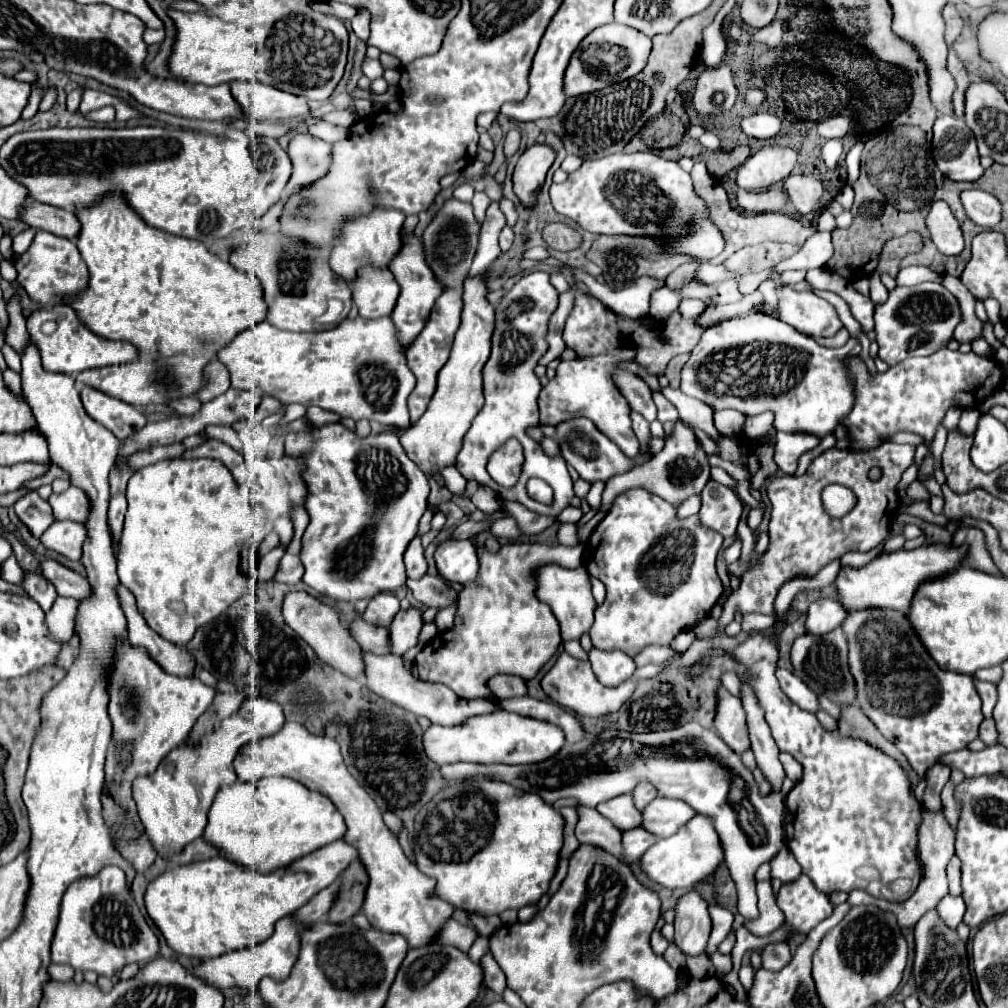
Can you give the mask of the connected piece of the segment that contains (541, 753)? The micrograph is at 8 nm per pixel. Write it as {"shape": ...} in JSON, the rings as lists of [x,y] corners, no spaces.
{"shape":[[[508,711],[474,716],[452,728],[432,724],[422,734],[422,748],[426,750],[426,756],[434,760],[434,764],[438,766],[452,762],[530,764],[552,758],[562,746],[564,746],[564,734],[556,726]]]}

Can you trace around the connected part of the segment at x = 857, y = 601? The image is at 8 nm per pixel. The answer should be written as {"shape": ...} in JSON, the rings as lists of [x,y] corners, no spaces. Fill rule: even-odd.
{"shape":[[[924,544],[924,546],[910,550],[910,552],[896,550],[892,554],[880,554],[862,568],[842,566],[838,576],[832,582],[836,588],[834,598],[846,610],[846,614],[852,614],[854,610],[870,610],[870,608],[906,612],[918,584],[928,578],[936,578],[940,574],[946,574],[946,572],[958,568],[960,562],[964,560],[964,554],[966,554],[966,548]]]}

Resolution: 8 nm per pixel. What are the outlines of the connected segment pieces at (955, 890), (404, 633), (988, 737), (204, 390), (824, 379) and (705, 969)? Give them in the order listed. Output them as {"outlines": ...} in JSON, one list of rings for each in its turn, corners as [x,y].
{"outlines":[[[[954,856],[954,858],[948,862],[946,874],[948,874],[950,892],[952,892],[952,894],[960,894],[960,858],[958,858],[958,856]]],[[[406,610],[406,612],[398,612],[388,628],[390,632],[390,652],[396,656],[402,656],[404,652],[408,652],[410,648],[416,646],[418,642],[418,632],[422,628],[422,618],[420,618],[420,610]]],[[[984,718],[984,722],[980,724],[980,740],[982,740],[986,746],[996,746],[996,744],[1000,744],[994,718]]],[[[212,360],[208,362],[208,366],[204,368],[204,386],[194,394],[202,404],[214,400],[218,394],[224,394],[230,388],[230,376],[226,366],[220,360]]],[[[756,314],[706,330],[682,368],[680,390],[706,402],[712,410],[732,408],[744,416],[772,412],[776,432],[804,432],[824,438],[854,404],[842,360],[860,350],[854,336],[842,348],[826,348],[784,322]]],[[[700,954],[700,956],[694,956],[694,958],[688,958],[686,960],[686,968],[692,976],[696,978],[708,978],[708,976],[714,976],[714,966],[710,962],[710,958],[706,954]]]]}

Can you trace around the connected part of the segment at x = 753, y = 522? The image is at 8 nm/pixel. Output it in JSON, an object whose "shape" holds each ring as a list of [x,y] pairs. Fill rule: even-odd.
{"shape":[[[752,506],[750,512],[748,512],[748,526],[752,528],[754,538],[758,538],[758,524],[760,524],[760,522],[762,522],[762,508]]]}

